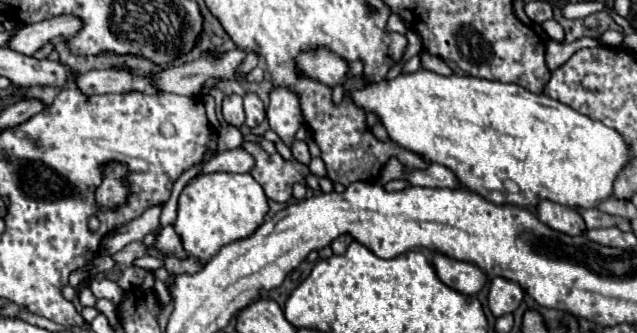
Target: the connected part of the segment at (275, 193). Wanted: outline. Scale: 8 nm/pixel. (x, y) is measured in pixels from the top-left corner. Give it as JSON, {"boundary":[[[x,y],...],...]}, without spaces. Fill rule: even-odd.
{"boundary":[[[244,142],[242,148],[252,154],[254,168],[250,174],[264,188],[264,194],[270,200],[286,204],[294,184],[300,182],[306,186],[306,176],[310,174],[306,164],[298,160],[284,160],[280,154],[268,154],[254,142]]]}

